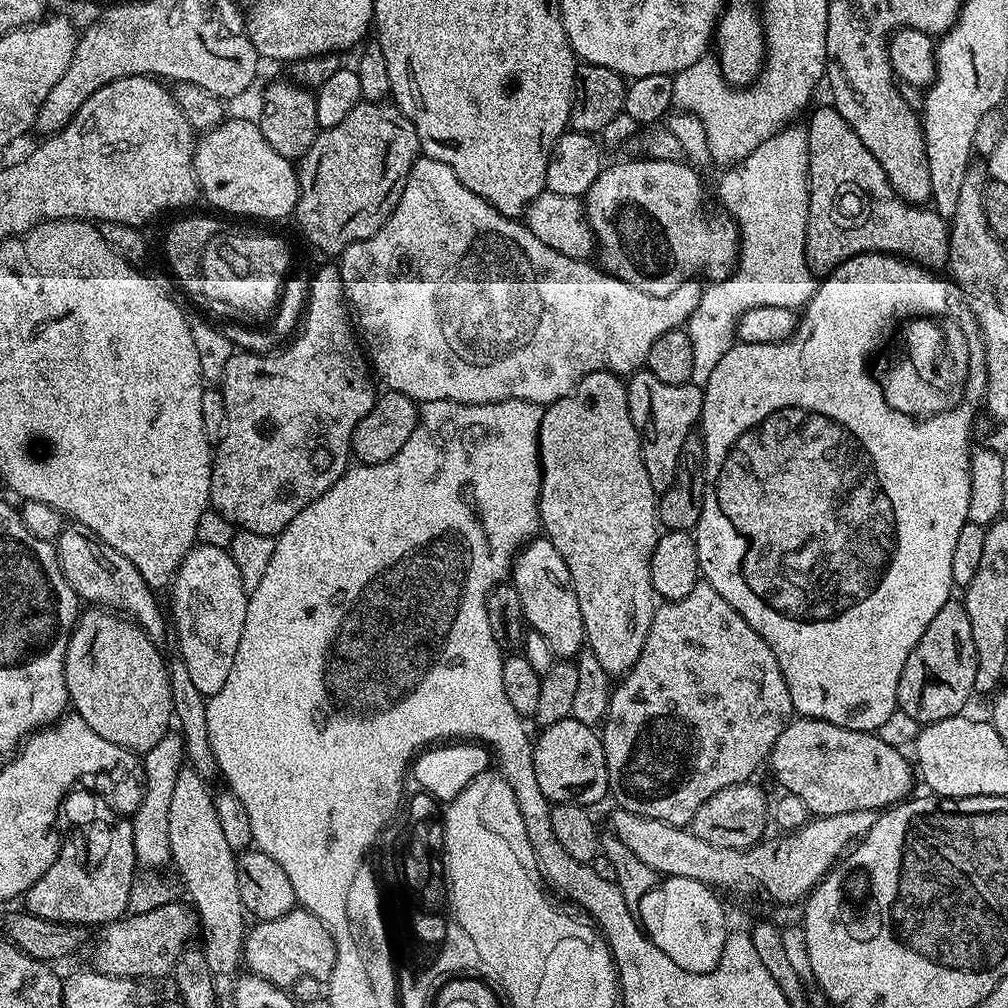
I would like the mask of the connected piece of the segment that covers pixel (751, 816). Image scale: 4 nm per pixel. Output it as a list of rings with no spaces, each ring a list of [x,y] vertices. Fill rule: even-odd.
[[[756,782],[735,784],[718,790],[718,794],[710,794],[702,806],[698,806],[698,814],[694,814],[690,830],[702,842],[710,842],[710,846],[719,848],[750,848],[765,839],[764,827],[770,824],[770,799]]]

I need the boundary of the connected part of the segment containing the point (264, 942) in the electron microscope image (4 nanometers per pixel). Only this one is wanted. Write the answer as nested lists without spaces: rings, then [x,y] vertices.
[[[297,906],[290,914],[282,914],[282,918],[262,920],[255,926],[253,932],[251,929],[247,933],[242,953],[251,975],[281,986],[295,985],[301,977],[327,981],[335,966],[335,943],[332,931],[313,912]]]

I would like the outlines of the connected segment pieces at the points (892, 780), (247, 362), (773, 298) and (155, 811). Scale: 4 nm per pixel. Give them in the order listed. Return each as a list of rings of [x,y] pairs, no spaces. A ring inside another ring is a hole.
[[[796,718],[784,727],[782,734],[778,734],[778,742],[774,742],[772,747],[770,765],[777,782],[784,787],[783,791],[802,798],[813,817],[850,814],[850,810],[879,813],[901,803],[911,793],[908,791],[912,788],[914,768],[909,757],[907,760],[903,754],[899,747],[887,745],[876,732],[846,730],[846,726],[834,726],[834,722]]]
[[[324,263],[328,264],[311,273],[307,308],[291,341],[293,344],[281,356],[237,351],[230,362],[226,362],[224,377],[218,381],[218,389],[225,399],[229,433],[214,448],[210,508],[246,532],[275,538],[307,504],[330,490],[350,467],[352,435],[358,422],[362,422],[376,404],[377,381],[354,331],[342,274],[335,263]]]
[[[789,126],[783,128],[778,134],[774,134],[770,138],[766,138],[766,142],[762,142],[762,146],[758,146],[758,150],[753,150],[751,154],[746,154],[746,158],[742,158],[742,162],[727,165],[723,169],[724,172],[720,176],[720,181],[716,184],[716,196],[720,199],[720,204],[725,213],[731,216],[736,222],[736,228],[740,232],[740,255],[733,267],[732,274],[727,276],[725,280],[711,283],[704,288],[702,298],[698,298],[698,310],[694,310],[694,314],[688,319],[686,331],[690,338],[690,346],[694,346],[694,374],[691,383],[701,386],[708,383],[710,374],[714,374],[714,370],[718,370],[718,362],[722,362],[722,354],[726,354],[726,350],[730,350],[733,344],[737,343],[736,327],[742,318],[742,314],[746,314],[746,310],[754,310],[754,306],[786,306],[787,308],[803,309],[810,297],[816,293],[818,283],[817,277],[811,268],[808,267],[808,257],[804,254],[804,243],[808,237],[808,171],[810,170],[810,142],[808,141],[807,127]]]
[[[170,730],[148,752],[143,753],[144,772],[142,771],[142,795],[131,817],[134,830],[134,854],[137,865],[144,868],[169,867],[172,851],[170,850],[170,798],[174,795],[174,782],[180,769],[185,767],[184,738],[179,731]]]

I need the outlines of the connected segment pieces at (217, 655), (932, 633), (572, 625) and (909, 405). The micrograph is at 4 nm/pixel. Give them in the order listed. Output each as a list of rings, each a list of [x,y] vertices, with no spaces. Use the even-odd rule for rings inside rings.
[[[197,543],[186,554],[186,558],[180,564],[180,568],[173,576],[170,585],[170,593],[172,592],[172,612],[170,608],[170,616],[174,621],[174,634],[180,638],[179,659],[186,662],[186,670],[190,674],[190,678],[194,681],[194,686],[205,698],[218,694],[218,690],[222,690],[222,686],[226,686],[226,678],[230,678],[230,666],[234,666],[234,654],[238,654],[238,642],[242,642],[242,626],[246,626],[246,610],[248,609],[249,593],[245,592],[242,586],[242,574],[238,574],[238,566],[234,566],[234,558],[231,551],[227,547],[219,548],[216,544]]]
[[[950,598],[946,602],[946,606],[942,606],[942,610],[938,610],[938,614],[934,614],[934,618],[930,621],[930,626],[926,626],[926,634],[922,634],[922,638],[918,642],[918,646],[914,646],[914,650],[910,650],[910,654],[905,656],[904,665],[902,666],[902,678],[898,682],[898,694],[896,702],[898,708],[905,711],[910,717],[914,718],[920,726],[925,724],[933,724],[942,718],[950,718],[951,716],[961,715],[965,711],[964,708],[968,704],[968,699],[974,696],[976,686],[976,651],[974,650],[974,634],[970,634],[970,618],[966,614],[963,603],[959,599]]]
[[[533,538],[516,553],[510,573],[510,583],[522,598],[522,610],[527,627],[542,634],[550,642],[550,650],[558,658],[576,658],[585,647],[584,619],[578,610],[578,594],[570,582],[570,570],[562,562],[562,554],[546,538]]]
[[[924,313],[909,317],[895,314],[883,343],[874,351],[868,352],[866,363],[869,374],[872,374],[875,382],[878,382],[880,392],[888,395],[884,400],[888,408],[906,414],[908,420],[916,421],[918,425],[924,424],[924,420],[931,419],[932,415],[945,413],[946,410],[961,405],[970,370],[970,346],[960,327],[941,322],[933,315]],[[912,324],[932,324],[932,328],[936,328],[936,336],[940,336],[940,348],[936,348],[936,360],[932,360],[932,368],[924,368],[924,364],[916,368],[916,360],[912,360],[912,352],[916,352],[916,348],[908,348],[908,332],[912,332]],[[895,368],[901,381],[896,377]],[[928,372],[932,372],[932,376],[928,376]],[[891,387],[896,392],[904,388],[904,392],[893,392]]]

